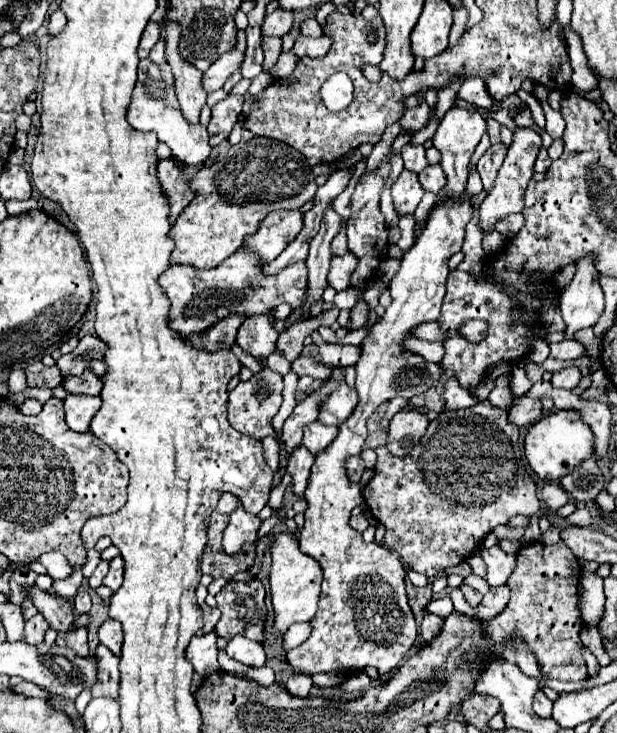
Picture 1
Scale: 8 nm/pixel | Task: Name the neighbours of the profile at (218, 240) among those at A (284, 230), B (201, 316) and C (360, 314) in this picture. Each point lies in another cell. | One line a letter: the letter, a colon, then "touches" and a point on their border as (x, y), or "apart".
A: touches (265, 217)
B: touches (211, 267)
C: apart

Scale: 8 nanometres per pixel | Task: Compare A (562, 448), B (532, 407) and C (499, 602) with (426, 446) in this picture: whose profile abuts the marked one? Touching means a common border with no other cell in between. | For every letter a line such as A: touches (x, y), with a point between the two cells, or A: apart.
A: touches (525, 459)
B: touches (511, 422)
C: apart

